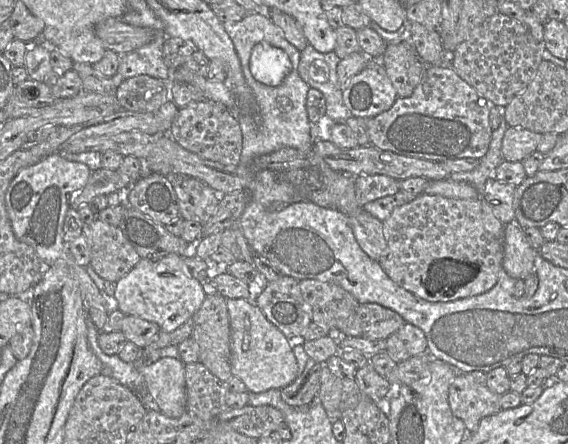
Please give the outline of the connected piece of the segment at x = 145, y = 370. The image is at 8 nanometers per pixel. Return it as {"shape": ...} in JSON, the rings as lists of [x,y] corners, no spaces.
{"shape":[[[165,357],[155,363],[143,363],[141,374],[165,416],[179,418],[187,412],[185,364],[181,360]]]}

